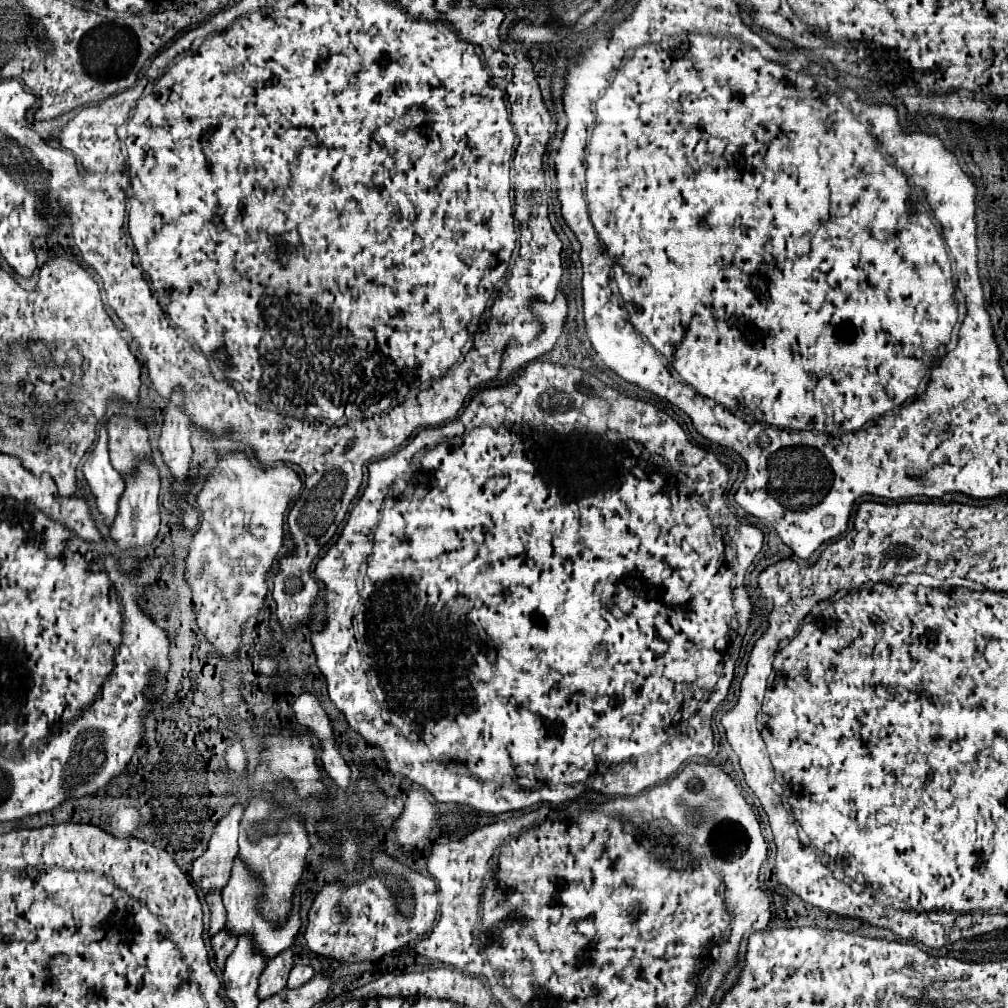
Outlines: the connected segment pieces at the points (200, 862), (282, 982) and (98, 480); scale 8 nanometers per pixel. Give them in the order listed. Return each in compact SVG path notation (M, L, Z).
M232 809L216 827L208 849L192 863L192 883L204 893L222 891L238 853L238 823L242 809Z
M290 949L266 965L266 969L262 971L258 979L258 999L260 1001L270 995L280 993L286 987L292 965L294 965L294 953Z
M102 425L94 451L84 461L84 477L96 499L96 507L100 515L104 515L106 525L112 525L118 515L118 501L126 485L124 485L122 475L110 465L106 439L108 439L108 431L106 431L106 425Z

